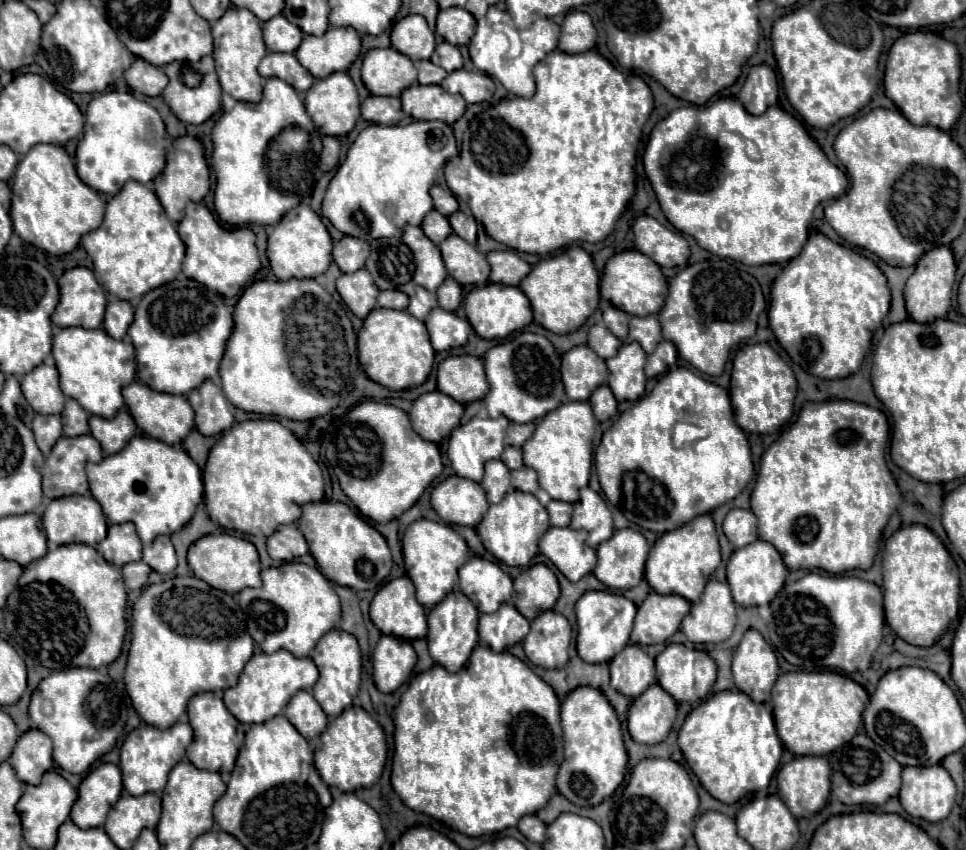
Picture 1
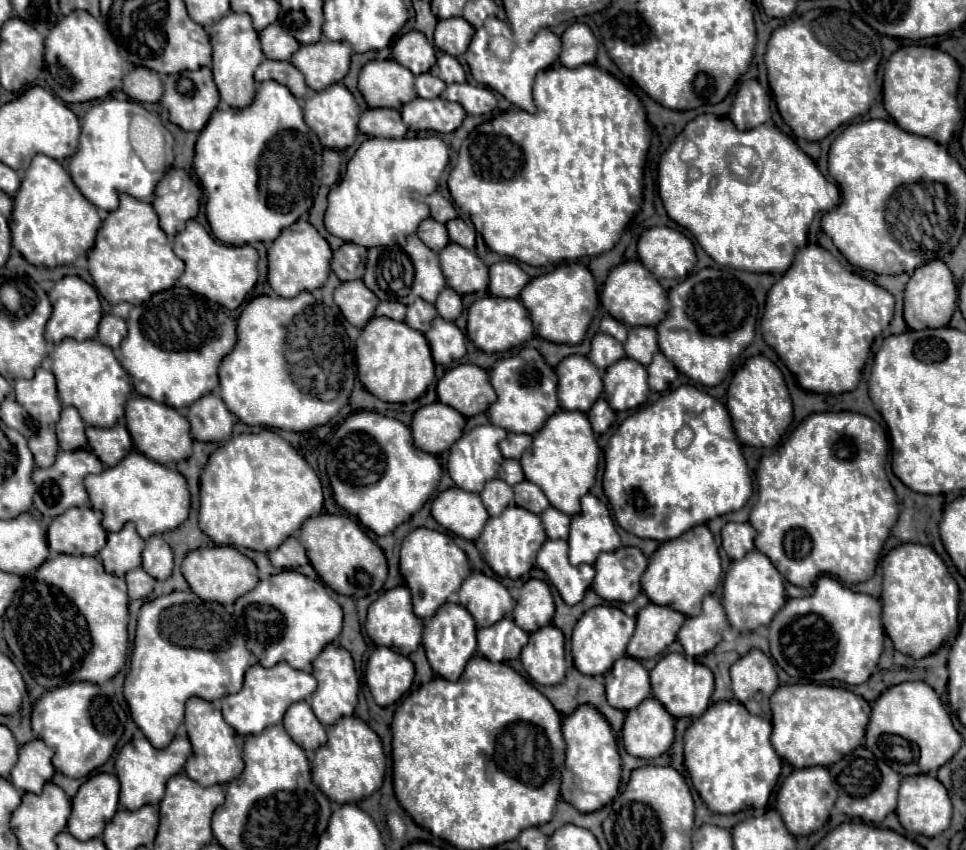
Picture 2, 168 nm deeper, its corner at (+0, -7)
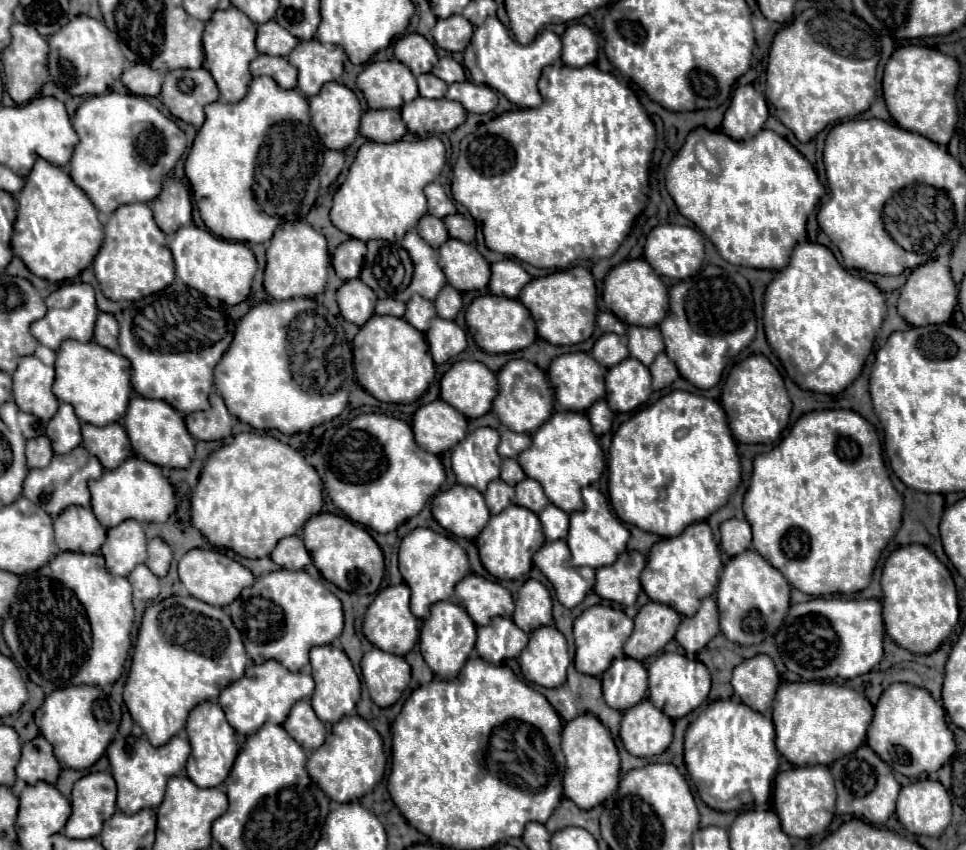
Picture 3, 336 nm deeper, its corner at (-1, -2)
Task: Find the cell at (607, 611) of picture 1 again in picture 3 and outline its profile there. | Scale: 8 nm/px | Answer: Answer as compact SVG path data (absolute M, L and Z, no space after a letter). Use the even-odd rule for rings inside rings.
M591 606L585 610L573 624L575 636L575 668L583 674L601 678L601 674L611 666L613 658L623 656L623 644L627 642L629 634L633 632L633 620L619 608L611 606Z

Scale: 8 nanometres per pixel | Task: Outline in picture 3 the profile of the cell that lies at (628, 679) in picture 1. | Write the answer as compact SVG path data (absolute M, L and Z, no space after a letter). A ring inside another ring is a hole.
M621 656L603 674L603 698L607 706L623 712L647 696L647 670L639 660Z

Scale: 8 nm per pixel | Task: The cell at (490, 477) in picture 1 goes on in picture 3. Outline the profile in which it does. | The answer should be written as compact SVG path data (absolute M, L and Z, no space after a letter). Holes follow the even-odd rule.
M493 480L485 492L485 502L491 514L499 514L505 506L511 504L511 498L513 498L513 486L501 480Z

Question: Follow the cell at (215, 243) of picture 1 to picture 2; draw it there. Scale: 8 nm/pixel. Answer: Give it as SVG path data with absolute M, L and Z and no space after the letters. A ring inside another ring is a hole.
M190 219L186 223L186 227L176 235L172 247L186 265L184 273L180 275L180 283L200 295L206 295L210 301L216 301L226 309L240 307L256 285L256 249L252 245L224 245L214 239L196 219Z

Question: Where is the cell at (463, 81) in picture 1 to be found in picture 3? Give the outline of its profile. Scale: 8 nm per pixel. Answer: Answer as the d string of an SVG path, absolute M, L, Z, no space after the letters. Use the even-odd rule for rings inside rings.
M471 80L451 84L445 98L461 102L467 112L477 112L477 114L491 112L497 106L497 92L489 86L481 86Z

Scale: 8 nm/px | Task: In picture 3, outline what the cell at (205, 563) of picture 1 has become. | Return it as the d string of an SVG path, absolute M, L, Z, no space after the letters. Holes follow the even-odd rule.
M201 548L189 550L179 560L179 578L193 598L201 602L209 602L211 606L221 606L221 608L231 604L243 592L243 588L249 588L255 582L255 576L245 566L229 558L227 554L217 550L201 550Z

